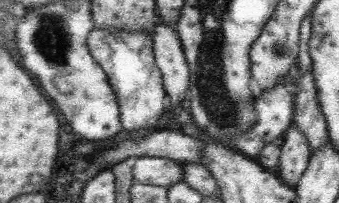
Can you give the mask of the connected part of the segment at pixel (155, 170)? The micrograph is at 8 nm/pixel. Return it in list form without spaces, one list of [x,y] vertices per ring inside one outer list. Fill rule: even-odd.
[[[138,157],[133,167],[134,182],[168,187],[184,180],[180,162],[160,157]]]

